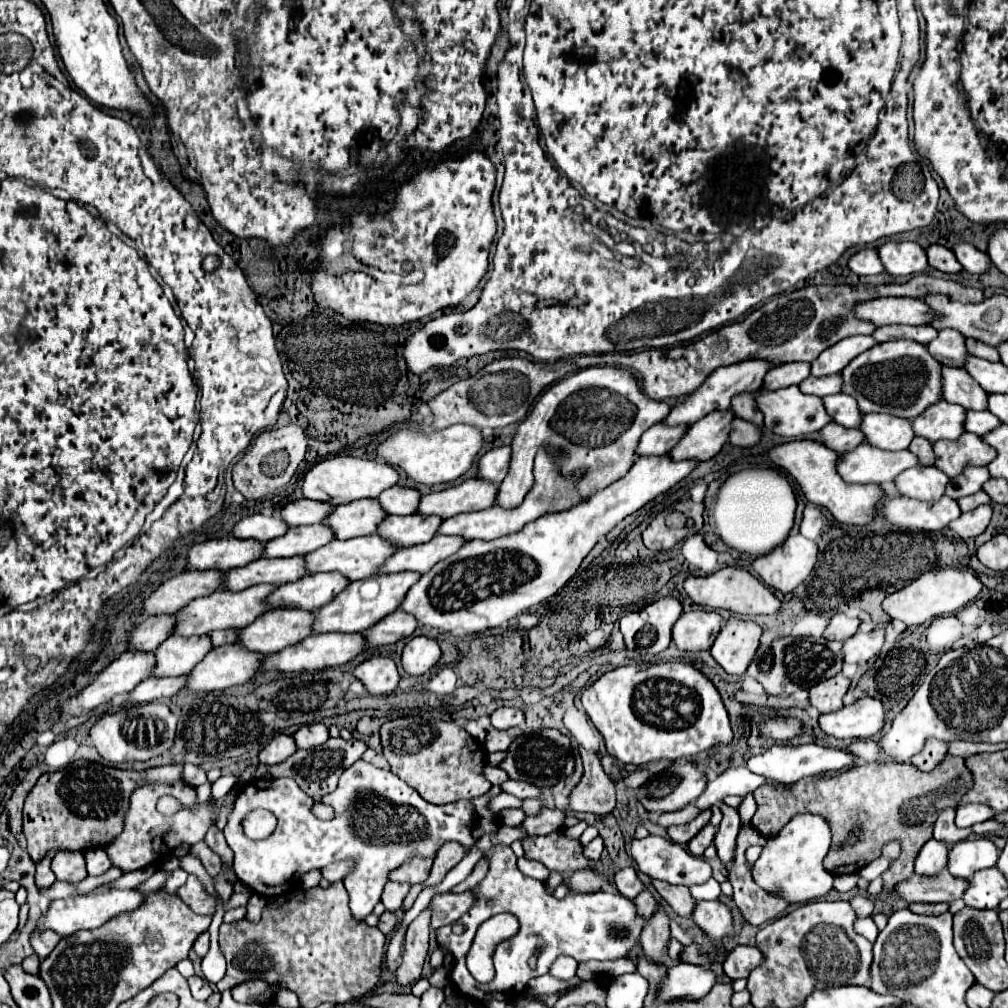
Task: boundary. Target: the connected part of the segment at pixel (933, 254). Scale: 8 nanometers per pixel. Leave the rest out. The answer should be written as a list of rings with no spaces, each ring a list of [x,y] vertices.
[[[934,244],[934,246],[930,246],[926,252],[928,252],[928,262],[930,262],[932,268],[936,268],[936,270],[940,270],[940,272],[948,272],[948,274],[958,274],[958,272],[962,272],[960,262],[956,260],[956,256],[952,254],[950,248],[944,248],[944,246]]]

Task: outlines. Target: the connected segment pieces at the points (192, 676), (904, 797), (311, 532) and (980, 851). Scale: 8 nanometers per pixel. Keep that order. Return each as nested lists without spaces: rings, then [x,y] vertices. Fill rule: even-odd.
[[[236,644],[218,646],[188,674],[186,688],[194,692],[212,692],[246,684],[260,670],[260,658],[266,656],[240,650]]]
[[[946,756],[932,772],[922,772],[914,764],[898,762],[872,762],[856,766],[836,778],[802,778],[788,790],[778,790],[774,786],[762,786],[754,792],[758,810],[751,819],[754,828],[764,836],[776,836],[792,816],[800,812],[818,812],[826,818],[832,830],[832,846],[826,854],[823,865],[830,874],[852,874],[862,866],[870,864],[880,856],[882,846],[888,840],[898,838],[902,842],[902,854],[882,874],[884,892],[892,892],[896,882],[910,878],[914,874],[914,860],[920,848],[932,838],[932,828],[938,810],[958,808],[960,798],[972,788],[972,772],[966,768],[962,758]],[[860,826],[858,842],[852,846],[842,846],[848,836]]]
[[[324,524],[296,526],[290,528],[284,536],[278,536],[264,546],[264,558],[288,558],[296,554],[308,554],[328,544],[336,536]]]
[[[988,838],[962,840],[948,852],[948,870],[956,878],[968,880],[982,868],[992,868],[998,860],[998,850]]]

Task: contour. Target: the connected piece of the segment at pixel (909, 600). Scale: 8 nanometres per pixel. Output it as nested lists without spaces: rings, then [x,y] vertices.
[[[934,568],[922,574],[920,578],[916,578],[912,584],[904,586],[902,590],[886,596],[882,602],[882,610],[894,620],[902,620],[908,626],[912,624],[918,626],[936,616],[946,616],[964,608],[970,600],[978,596],[980,590],[982,590],[982,584],[972,572],[966,572],[960,568]]]

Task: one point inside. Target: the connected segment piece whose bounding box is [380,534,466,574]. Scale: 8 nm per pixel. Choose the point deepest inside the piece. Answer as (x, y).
(420, 558)

